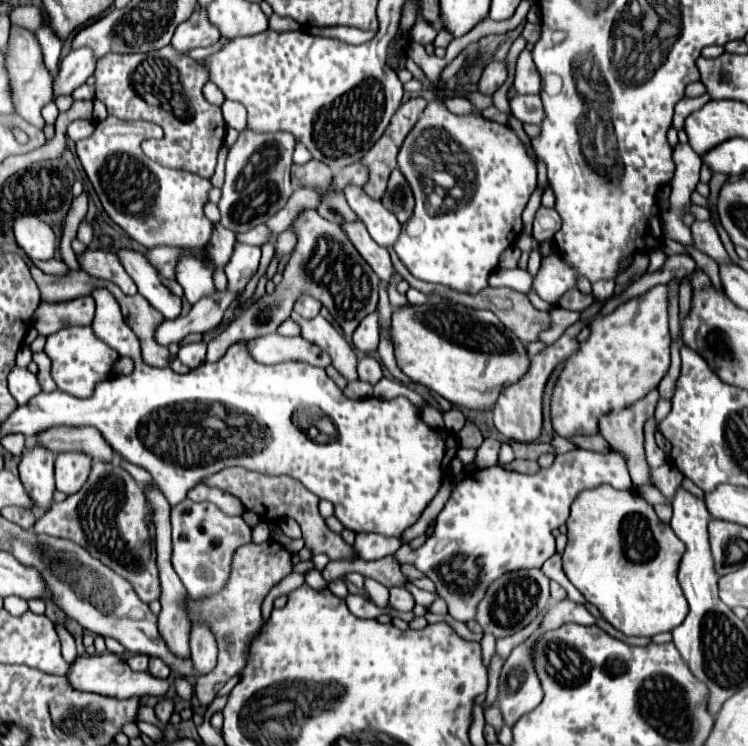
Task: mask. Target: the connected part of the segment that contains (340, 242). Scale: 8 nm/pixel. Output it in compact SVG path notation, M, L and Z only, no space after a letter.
M308 208L298 214L290 228L296 232L296 246L284 270L284 278L276 286L276 292L270 296L264 294L242 316L234 318L234 322L222 334L212 338L208 342L206 362L218 362L218 358L222 358L226 350L238 340L276 332L276 328L290 318L292 306L302 292L314 294L330 310L332 318L342 326L346 338L352 336L366 314L376 310L380 278L374 274L374 270L370 270L370 266L362 260L354 246L350 246L350 240L346 238L346 234L342 234L342 228L338 224L324 220L316 210Z

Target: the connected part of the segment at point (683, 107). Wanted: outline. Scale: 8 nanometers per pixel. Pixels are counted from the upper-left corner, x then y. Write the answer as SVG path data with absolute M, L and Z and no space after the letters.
M702 94L702 96L698 96L698 98L682 98L674 108L672 124L675 129L680 132L684 127L686 116L688 116L690 112L698 110L698 108L700 108L702 104L706 104L708 100L710 100L710 94Z

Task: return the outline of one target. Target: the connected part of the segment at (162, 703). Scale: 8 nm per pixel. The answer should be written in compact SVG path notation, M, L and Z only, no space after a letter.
M162 698L162 700L158 700L158 704L156 704L156 718L162 722L162 724L168 724L168 720L170 720L170 716L172 716L172 710L174 710L174 704L172 704L172 700L166 700L166 698Z

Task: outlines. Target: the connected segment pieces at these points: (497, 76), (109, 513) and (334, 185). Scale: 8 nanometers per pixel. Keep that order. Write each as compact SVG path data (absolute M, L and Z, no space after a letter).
M506 60L502 62L490 62L484 72L482 72L482 78L480 78L480 92L482 94L494 94L508 78L508 66L506 66Z
M96 460L86 486L82 486L82 490L78 490L76 494L70 494L64 502L52 504L50 510L46 510L38 518L32 532L34 534L48 534L54 538L66 538L66 540L76 542L82 548L88 548L88 552L94 558L98 558L110 570L114 570L116 574L126 578L132 584L134 592L140 596L140 600L148 604L148 602L158 598L158 570L156 570L154 548L152 548L154 528L150 530L148 516L150 516L150 510L146 510L146 498L142 498L140 484L124 468L120 468L112 462L106 462L106 460Z
M356 162L356 164L342 168L340 172L336 172L332 176L330 190L342 192L346 186L360 186L362 188L366 182L368 182L368 168L362 162Z

